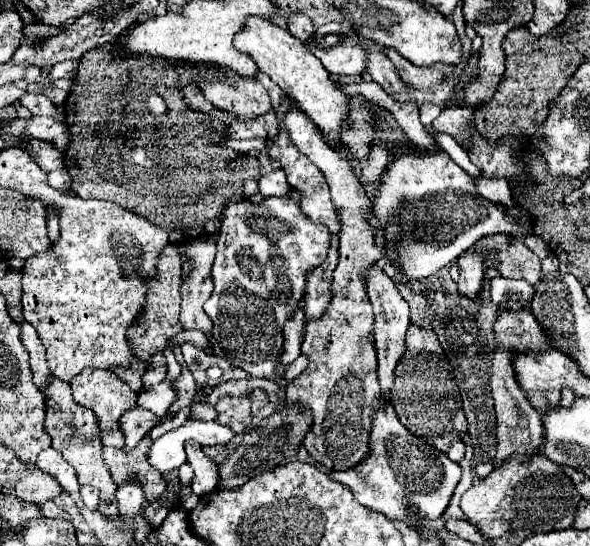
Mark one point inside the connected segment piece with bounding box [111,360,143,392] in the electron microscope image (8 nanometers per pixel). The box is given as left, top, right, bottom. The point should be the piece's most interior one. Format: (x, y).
(132, 376)

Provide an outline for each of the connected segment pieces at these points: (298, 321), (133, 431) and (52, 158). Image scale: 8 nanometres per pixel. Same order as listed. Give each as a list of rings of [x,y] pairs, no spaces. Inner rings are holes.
[[[299,308],[293,318],[285,324],[285,346],[283,346],[283,354],[281,354],[281,368],[277,372],[277,378],[283,378],[283,372],[287,368],[287,364],[291,364],[299,354],[301,354],[301,328],[305,324],[305,314],[303,308]]]
[[[133,406],[133,410],[127,410],[125,416],[121,416],[121,432],[125,434],[125,448],[123,450],[133,450],[139,440],[159,424],[159,418],[141,406]]]
[[[31,140],[29,142],[29,154],[35,158],[35,162],[45,170],[45,172],[51,172],[51,170],[57,170],[63,166],[63,152],[57,150],[53,144],[49,142],[43,142],[43,140]]]

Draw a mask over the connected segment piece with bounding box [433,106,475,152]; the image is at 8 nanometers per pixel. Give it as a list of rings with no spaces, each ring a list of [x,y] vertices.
[[[457,106],[457,108],[445,108],[441,112],[441,116],[433,122],[433,126],[443,134],[453,136],[455,142],[469,152],[471,150],[469,134],[475,128],[475,124],[471,124],[473,120],[475,120],[475,110],[473,108]]]

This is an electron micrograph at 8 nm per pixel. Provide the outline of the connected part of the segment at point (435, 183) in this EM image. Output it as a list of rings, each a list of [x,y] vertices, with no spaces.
[[[433,140],[433,148],[427,148],[427,150],[425,148],[415,150],[411,144],[395,142],[393,154],[395,158],[381,178],[379,196],[377,196],[377,202],[373,204],[369,222],[373,232],[383,230],[383,236],[385,236],[383,254],[395,264],[395,268],[401,270],[405,280],[413,282],[413,280],[421,280],[435,274],[439,268],[457,260],[469,246],[473,246],[485,234],[495,234],[495,232],[523,234],[523,236],[531,234],[531,226],[521,226],[513,218],[513,214],[485,200],[475,188],[475,178],[469,176],[463,168],[459,168],[447,156],[447,152],[439,146],[439,142]]]

